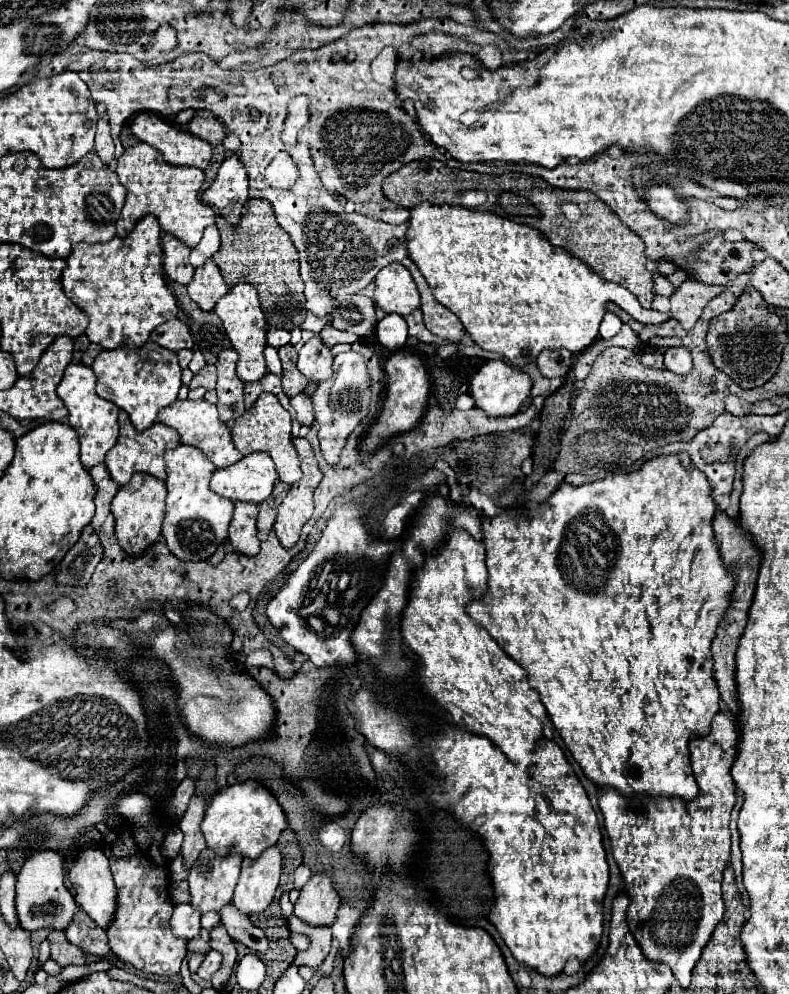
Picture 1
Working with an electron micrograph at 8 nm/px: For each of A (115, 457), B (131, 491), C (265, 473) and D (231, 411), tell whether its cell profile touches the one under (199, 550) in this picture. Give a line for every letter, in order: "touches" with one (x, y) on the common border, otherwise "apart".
A: touches (165, 462)
B: touches (164, 508)
C: touches (218, 493)
D: apart

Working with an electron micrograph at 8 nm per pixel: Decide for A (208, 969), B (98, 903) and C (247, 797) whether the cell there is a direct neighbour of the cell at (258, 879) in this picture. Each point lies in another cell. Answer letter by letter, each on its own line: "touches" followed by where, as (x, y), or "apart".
A: apart
B: apart
C: touches (259, 854)

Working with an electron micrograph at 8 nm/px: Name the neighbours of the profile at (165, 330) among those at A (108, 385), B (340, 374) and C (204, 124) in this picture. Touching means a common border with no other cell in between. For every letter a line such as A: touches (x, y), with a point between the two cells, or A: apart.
A: touches (162, 347)
B: apart
C: apart

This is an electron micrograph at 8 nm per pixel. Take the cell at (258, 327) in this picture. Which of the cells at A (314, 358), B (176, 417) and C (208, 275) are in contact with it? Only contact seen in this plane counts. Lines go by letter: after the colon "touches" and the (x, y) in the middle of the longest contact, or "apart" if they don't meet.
A: apart
B: apart
C: touches (219, 298)

